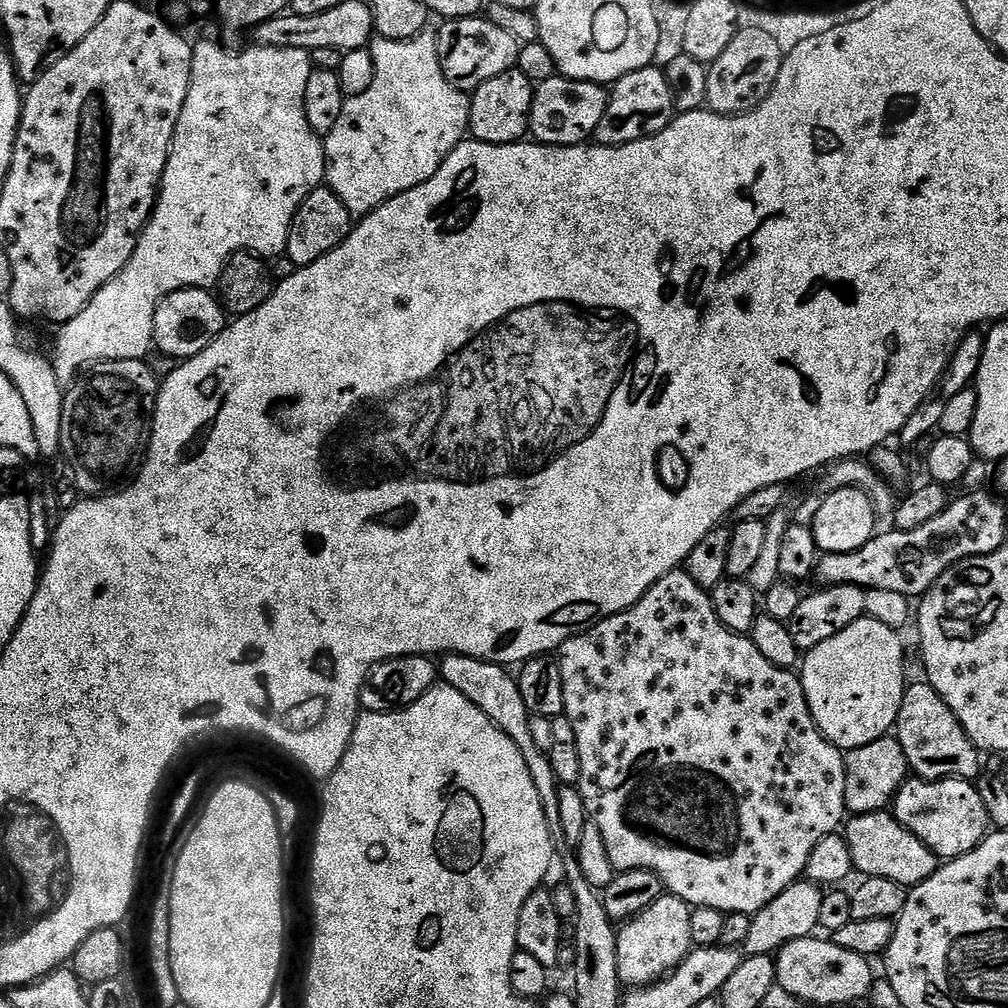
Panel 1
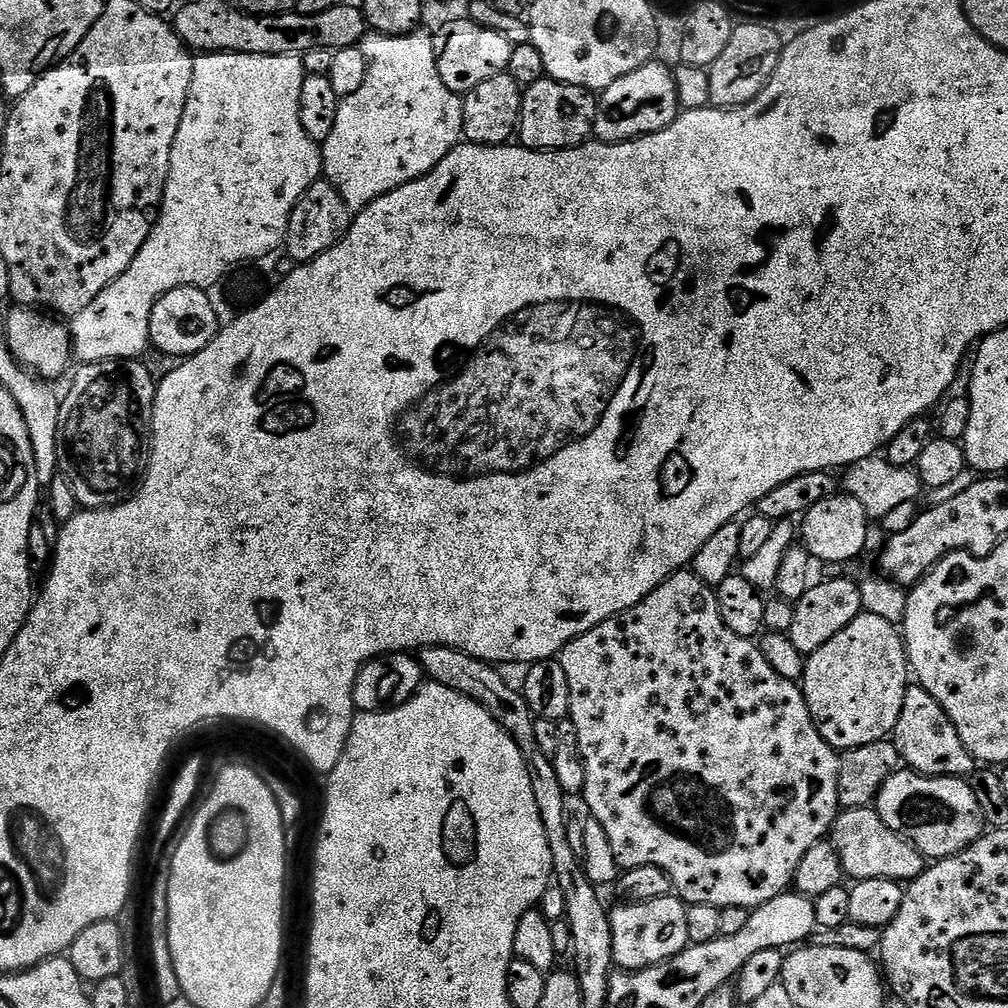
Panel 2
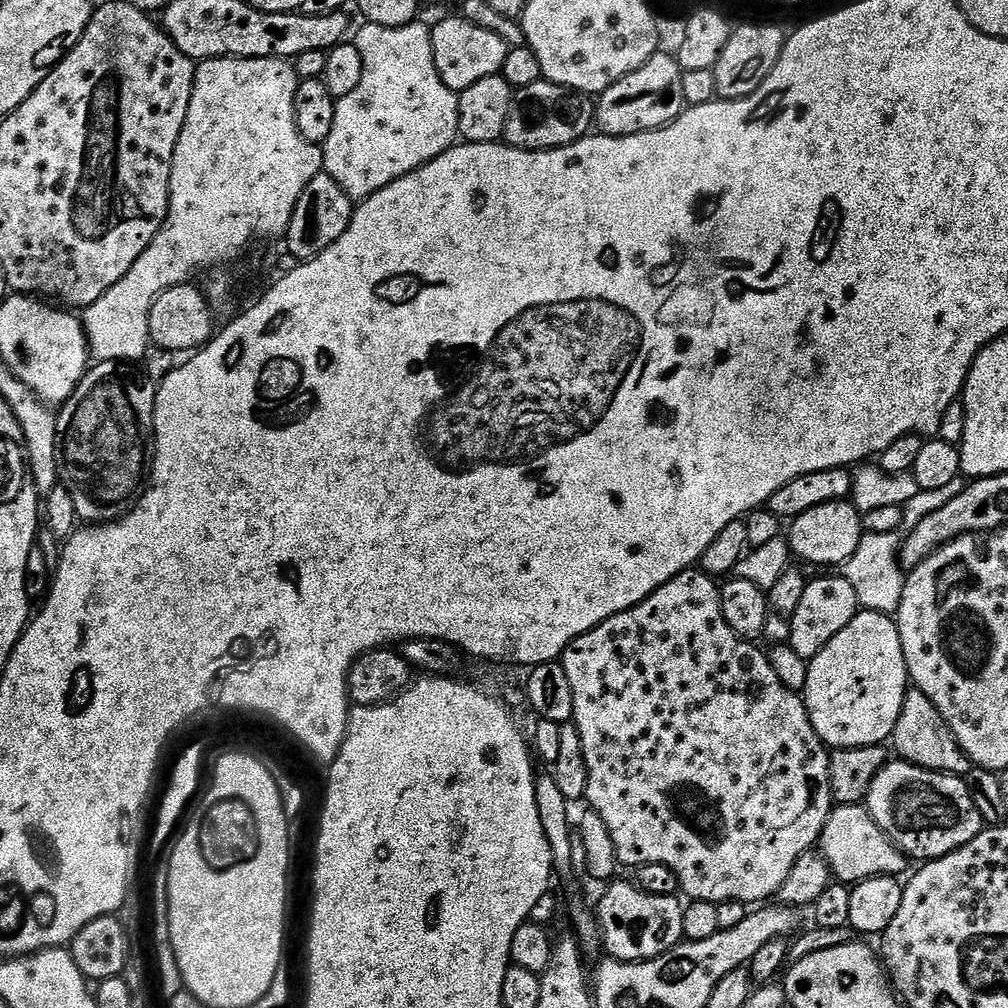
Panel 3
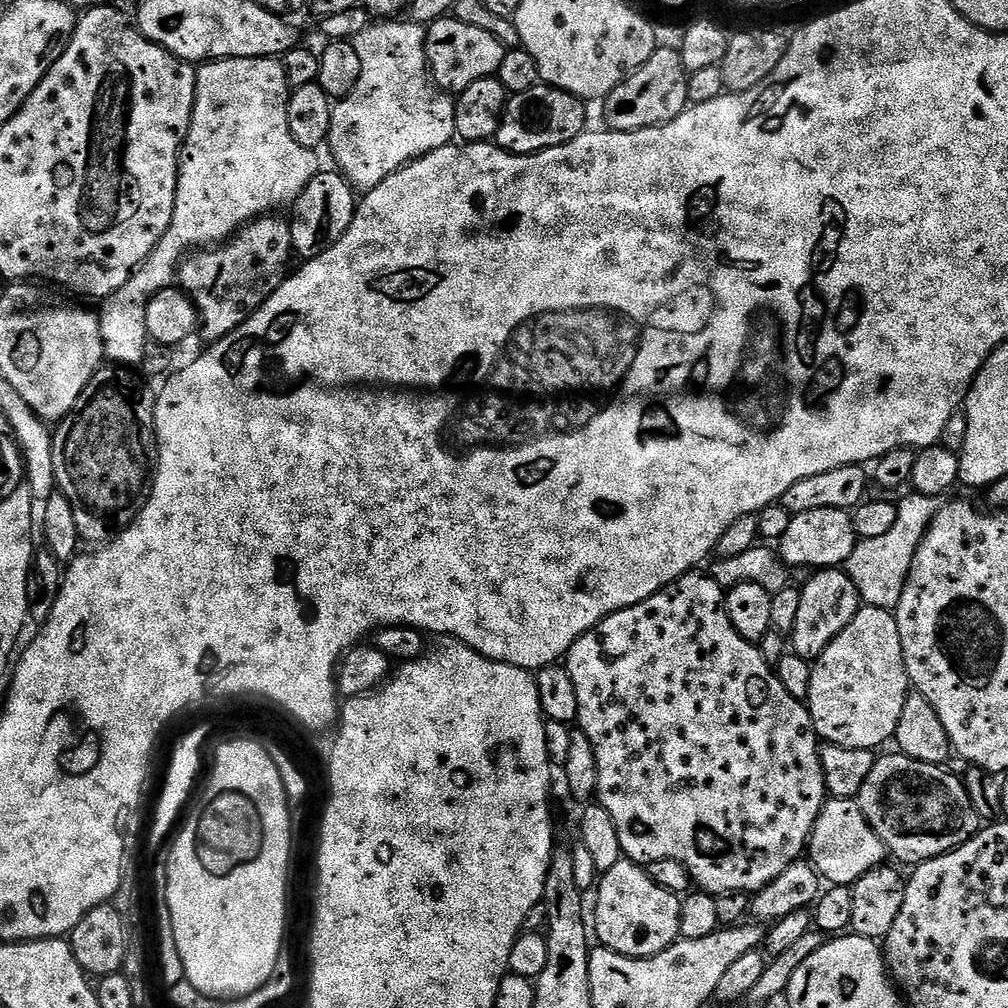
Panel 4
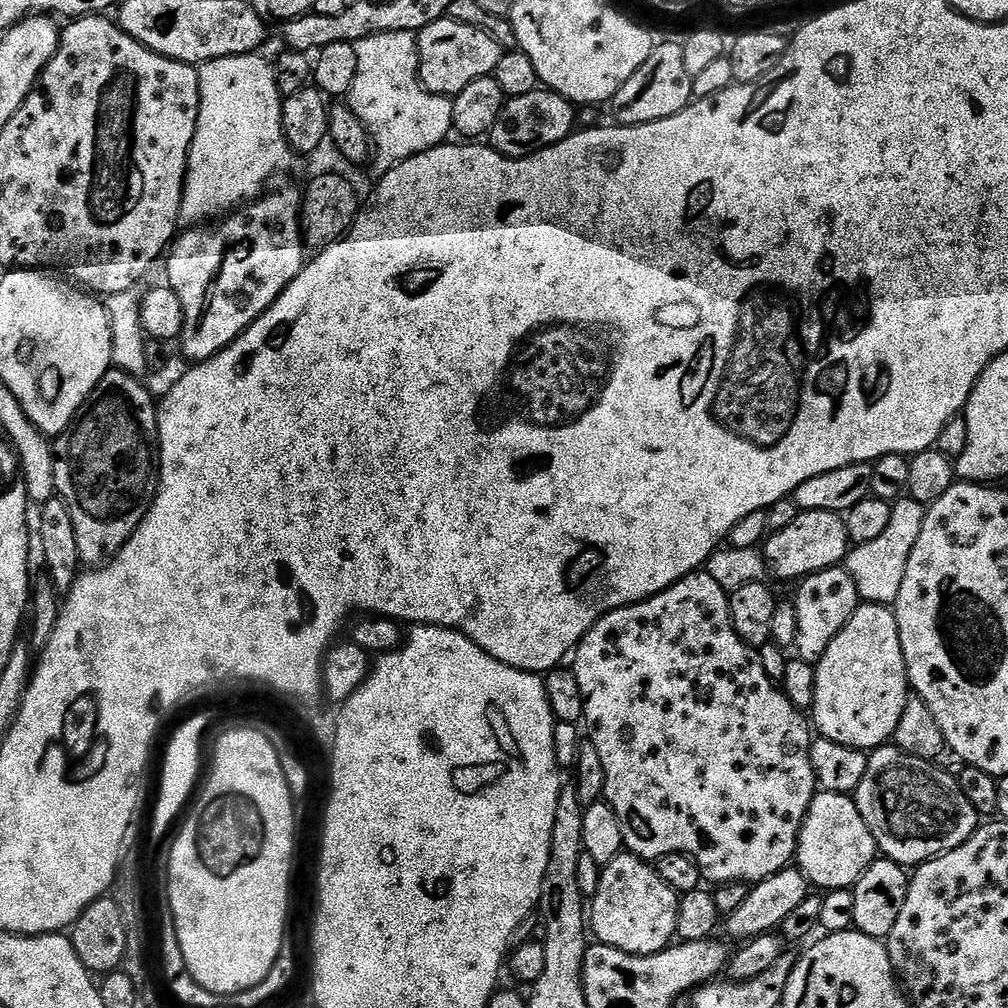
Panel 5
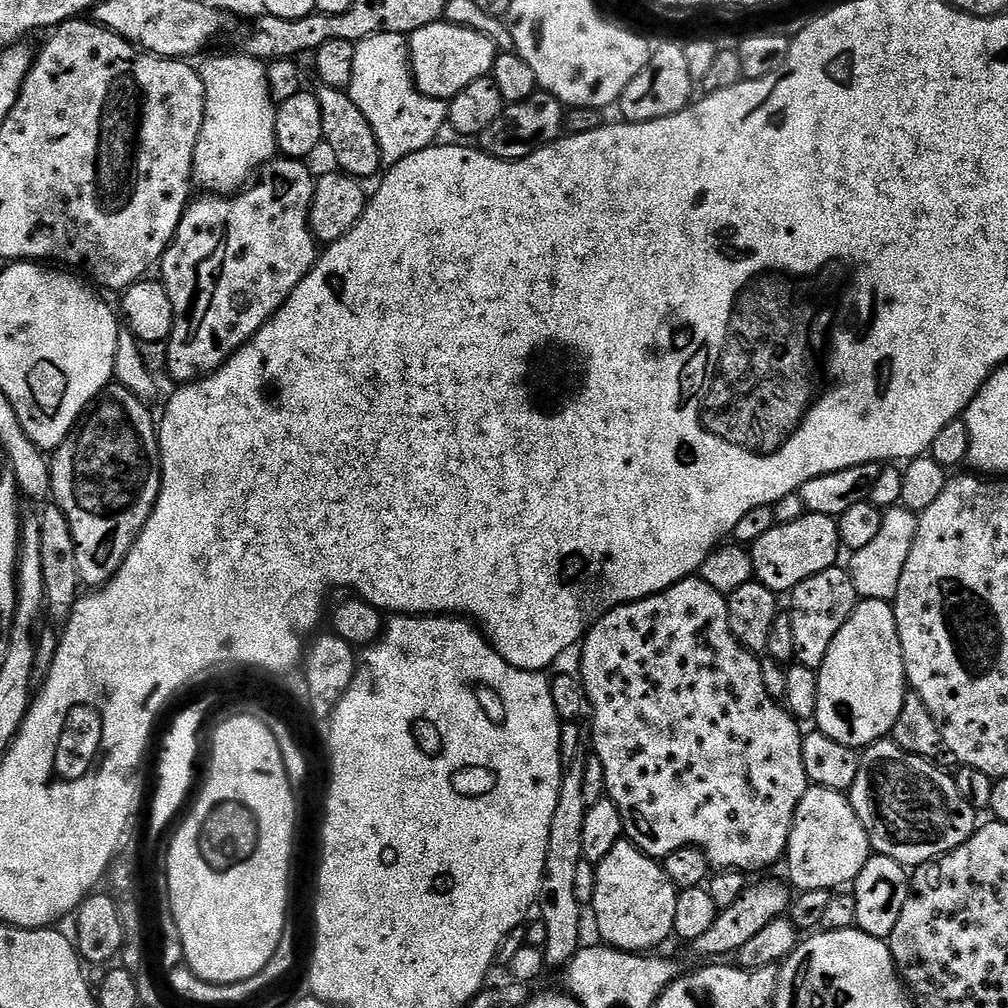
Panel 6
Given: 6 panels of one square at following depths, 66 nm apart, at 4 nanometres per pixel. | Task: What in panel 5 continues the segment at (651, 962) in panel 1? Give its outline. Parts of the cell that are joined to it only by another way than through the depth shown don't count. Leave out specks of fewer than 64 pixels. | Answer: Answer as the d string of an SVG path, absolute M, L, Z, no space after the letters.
M621 854L603 865L598 890L590 900L590 932L599 943L611 948L632 956L652 956L673 943L679 905L677 892L662 882L649 861Z

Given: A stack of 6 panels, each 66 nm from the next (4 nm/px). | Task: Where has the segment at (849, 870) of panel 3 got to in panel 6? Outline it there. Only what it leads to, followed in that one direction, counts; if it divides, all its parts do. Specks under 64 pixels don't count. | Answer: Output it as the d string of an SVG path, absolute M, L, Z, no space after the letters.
M809 787L802 802L798 802L788 839L786 865L791 887L800 892L843 889L862 874L862 866L866 866L871 855L872 844L851 799L843 792Z

